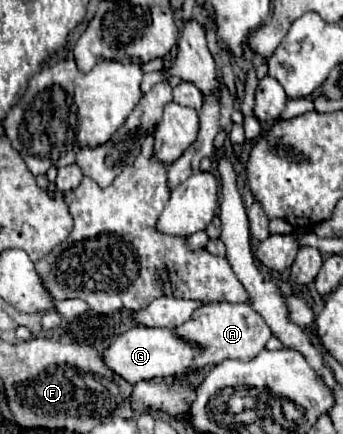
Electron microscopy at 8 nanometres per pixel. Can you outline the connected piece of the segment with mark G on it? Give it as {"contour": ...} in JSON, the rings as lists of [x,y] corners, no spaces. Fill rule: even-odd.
{"contour":[[[137,324],[129,328],[125,334],[121,334],[119,338],[115,338],[115,342],[107,350],[103,350],[101,356],[107,368],[111,368],[121,378],[125,378],[129,384],[135,384],[155,376],[183,376],[195,352],[197,348],[193,344],[183,342],[169,328],[149,328]]]}

